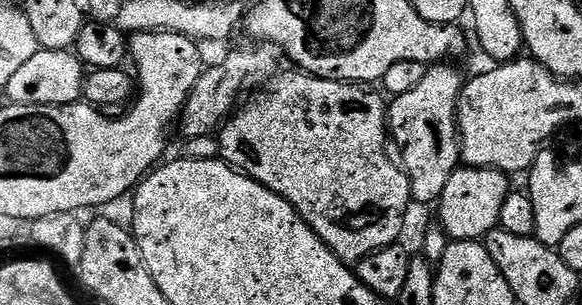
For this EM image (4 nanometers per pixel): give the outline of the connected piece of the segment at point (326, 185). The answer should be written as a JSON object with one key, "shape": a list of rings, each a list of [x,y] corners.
{"shape":[[[305,72],[293,73],[286,75],[283,73],[281,76],[275,77],[269,85],[255,93],[259,94],[250,103],[247,101],[241,109],[226,119],[220,133],[217,135],[221,161],[227,162],[229,166],[233,166],[234,169],[246,174],[252,180],[264,184],[264,188],[268,188],[272,192],[276,192],[284,200],[288,200],[288,204],[292,204],[292,208],[296,208],[298,215],[313,228],[316,236],[320,236],[320,240],[324,240],[324,244],[328,244],[328,248],[332,248],[332,252],[341,262],[357,264],[372,252],[376,252],[385,246],[395,245],[401,239],[398,237],[401,236],[402,225],[406,222],[406,209],[412,206],[410,181],[405,170],[402,169],[401,165],[396,164],[395,159],[393,162],[386,155],[386,142],[388,146],[387,103],[385,101],[382,103],[383,95],[381,93],[378,93],[379,95],[373,94],[370,91],[373,89],[362,84],[333,82],[323,78],[315,78],[314,75]]]}

